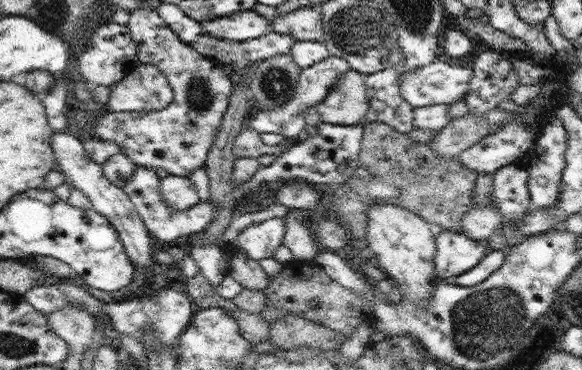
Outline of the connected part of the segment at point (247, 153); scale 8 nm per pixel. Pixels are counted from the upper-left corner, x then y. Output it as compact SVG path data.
M246 126L235 138L233 153L234 158L258 158L262 154L274 154L278 156L285 150L289 150L291 145L292 141L286 140L286 142L280 145L270 146L263 142L259 132Z

